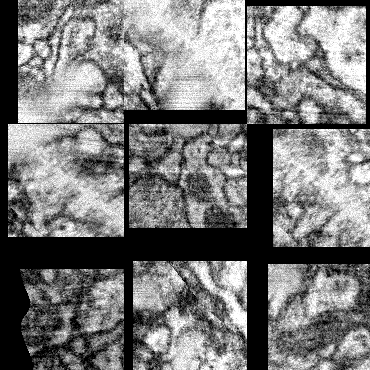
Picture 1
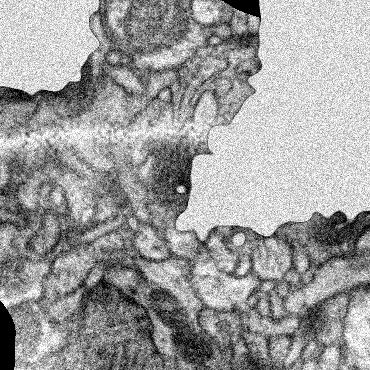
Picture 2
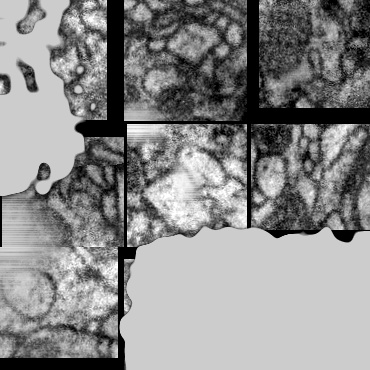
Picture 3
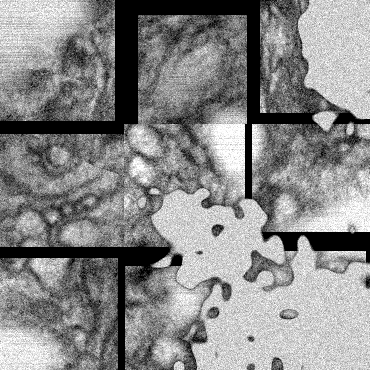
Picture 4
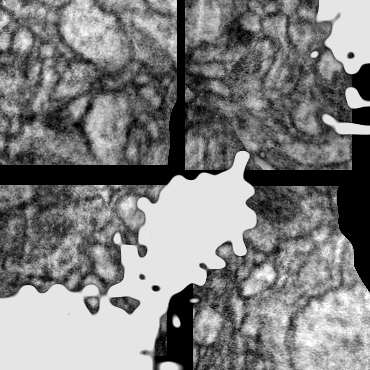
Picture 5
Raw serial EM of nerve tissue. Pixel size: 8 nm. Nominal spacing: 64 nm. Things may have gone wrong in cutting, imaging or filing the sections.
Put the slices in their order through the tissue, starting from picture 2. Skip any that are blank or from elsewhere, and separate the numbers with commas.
2, 1, 3, 4, 5

